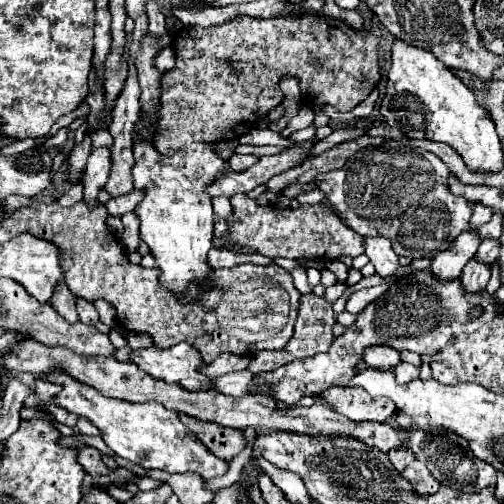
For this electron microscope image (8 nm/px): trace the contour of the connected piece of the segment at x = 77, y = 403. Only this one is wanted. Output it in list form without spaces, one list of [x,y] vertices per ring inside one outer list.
[[[63,369],[49,371],[41,375],[41,379],[61,387],[61,391],[53,395],[55,405],[75,413],[77,417],[89,419],[95,427],[99,427],[107,447],[123,459],[139,463],[145,469],[165,469],[169,473],[195,471],[203,479],[215,479],[229,471],[229,463],[209,453],[179,421],[179,415],[161,407],[161,403],[125,403],[123,399],[103,397],[95,387],[87,387]]]

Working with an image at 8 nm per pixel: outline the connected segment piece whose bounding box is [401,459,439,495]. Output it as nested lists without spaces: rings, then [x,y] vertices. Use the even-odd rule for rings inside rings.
[[[417,459],[401,473],[401,477],[409,479],[413,483],[415,491],[421,493],[421,495],[431,495],[439,487],[439,481],[431,475],[431,471],[427,469],[427,465],[421,463],[421,461],[417,461]]]

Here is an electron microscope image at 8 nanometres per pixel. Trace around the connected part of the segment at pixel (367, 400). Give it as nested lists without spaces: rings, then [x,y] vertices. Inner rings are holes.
[[[331,387],[321,393],[337,413],[345,415],[351,421],[379,421],[385,423],[387,417],[395,411],[393,401],[389,399],[371,399],[361,387]]]

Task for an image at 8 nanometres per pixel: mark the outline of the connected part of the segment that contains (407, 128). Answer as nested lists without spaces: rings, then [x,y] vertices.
[[[395,39],[385,91],[387,95],[381,101],[381,115],[389,127],[399,127],[409,137],[451,145],[473,171],[501,171],[503,151],[493,119],[475,101],[469,87],[431,51],[417,49],[401,39]]]

